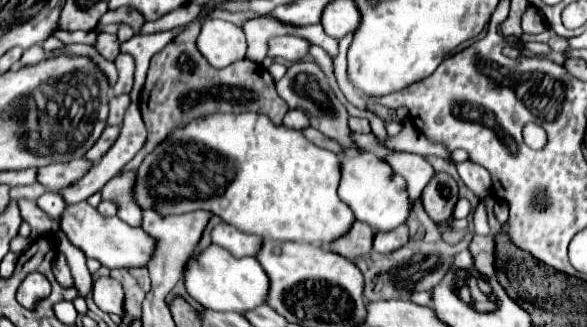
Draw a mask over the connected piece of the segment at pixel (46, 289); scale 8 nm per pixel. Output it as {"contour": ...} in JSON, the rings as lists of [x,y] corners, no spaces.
{"contour":[[[30,273],[20,284],[17,301],[26,309],[33,309],[40,299],[50,295],[50,281],[42,273]]]}

